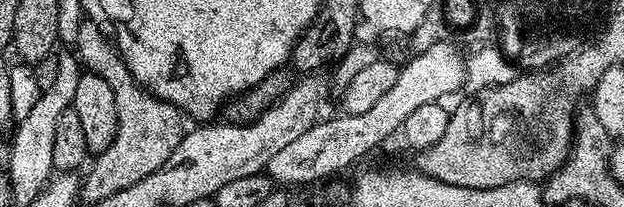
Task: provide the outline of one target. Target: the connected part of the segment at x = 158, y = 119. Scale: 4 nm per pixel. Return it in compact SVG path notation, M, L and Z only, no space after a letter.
M85 20L80 24L73 50L90 73L101 76L101 80L109 80L109 88L113 88L113 96L117 100L117 136L107 151L98 155L95 163L90 163L92 166L87 178L85 174L86 185L88 182L91 187L104 190L129 188L137 184L137 180L145 180L145 176L157 172L157 168L161 168L165 160L173 156L173 148L177 148L185 133L184 115L173 103L150 94L136 80L119 55L114 41L101 32L96 22Z

